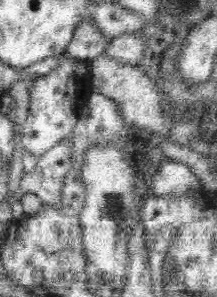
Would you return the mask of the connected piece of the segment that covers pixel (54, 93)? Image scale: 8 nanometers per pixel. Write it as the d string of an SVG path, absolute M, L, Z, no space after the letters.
M63 56L60 64L49 74L38 76L30 82L29 108L21 134L21 145L25 153L39 157L49 148L55 147L67 135L71 135L85 102L93 92L89 63L85 60Z

